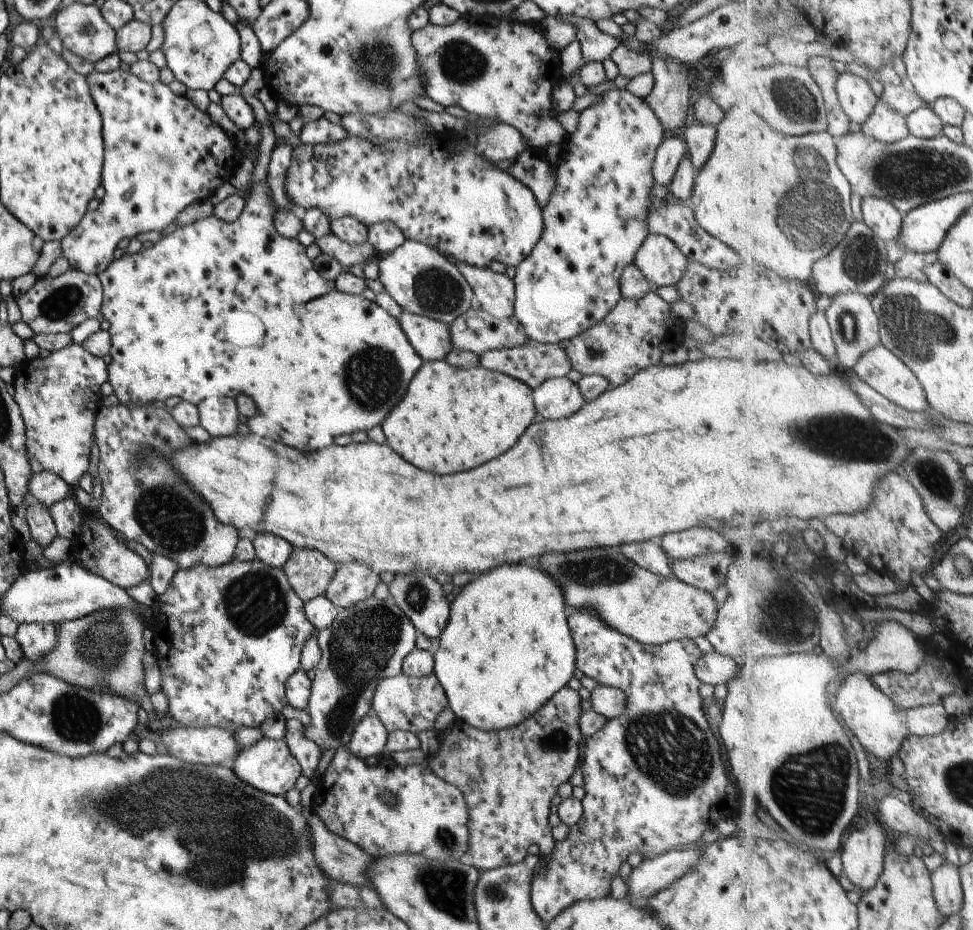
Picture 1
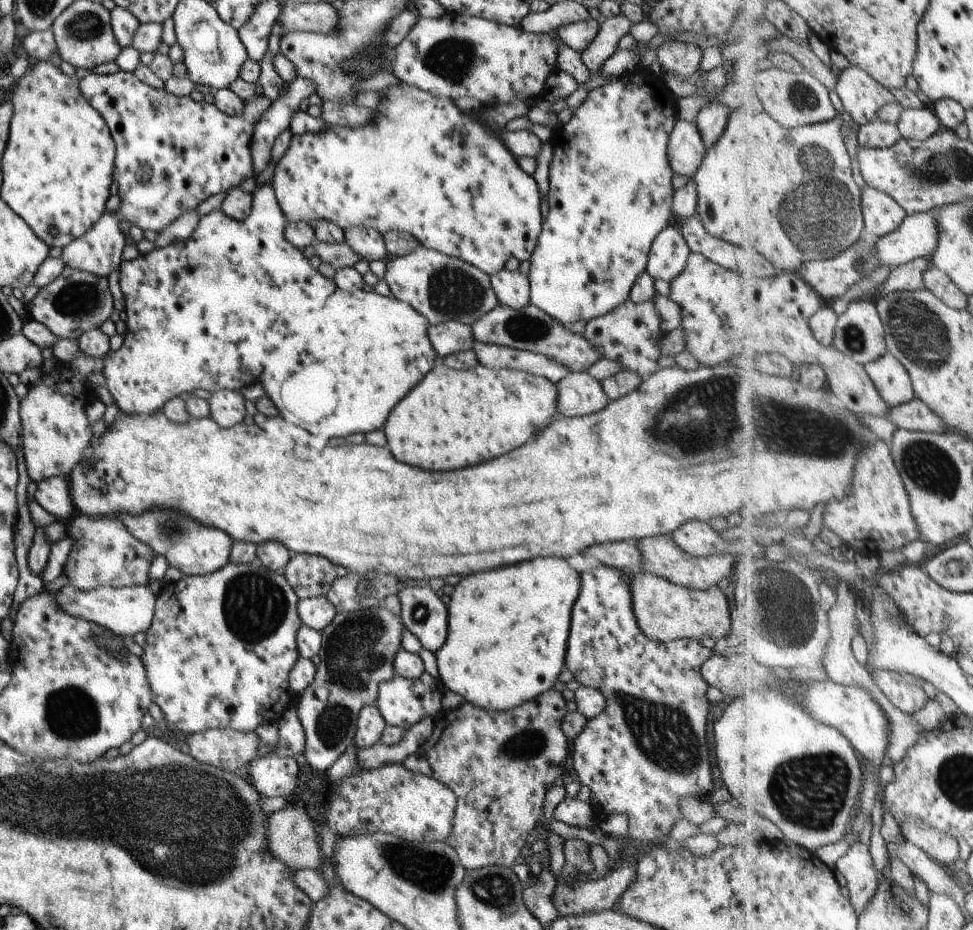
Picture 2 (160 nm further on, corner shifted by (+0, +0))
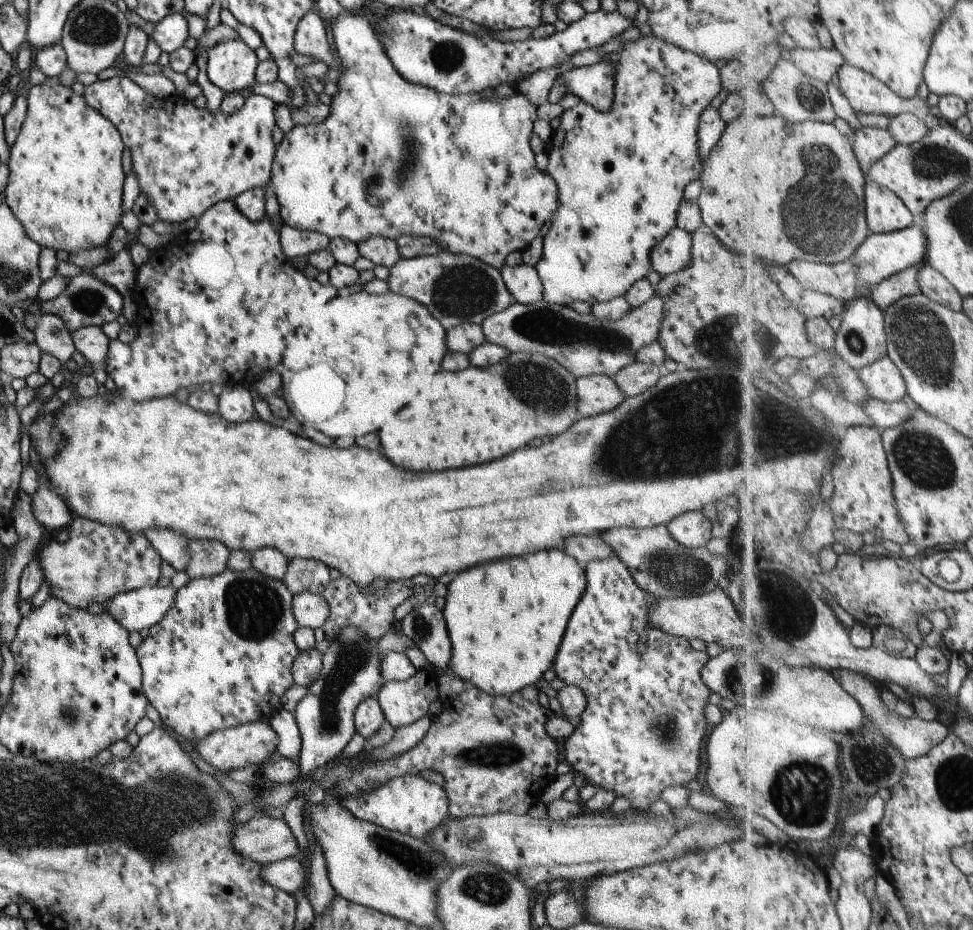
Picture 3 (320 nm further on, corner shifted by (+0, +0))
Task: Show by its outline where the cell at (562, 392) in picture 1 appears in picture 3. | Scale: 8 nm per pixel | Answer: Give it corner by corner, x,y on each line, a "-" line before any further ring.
604,375
577,377
575,380
575,410
579,416
595,416
613,410
624,400
611,378

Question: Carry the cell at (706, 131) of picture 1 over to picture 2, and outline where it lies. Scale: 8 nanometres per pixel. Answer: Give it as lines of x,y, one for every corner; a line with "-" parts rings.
704,101
701,110
695,116
695,130
699,132
705,150
719,137
731,111
721,104

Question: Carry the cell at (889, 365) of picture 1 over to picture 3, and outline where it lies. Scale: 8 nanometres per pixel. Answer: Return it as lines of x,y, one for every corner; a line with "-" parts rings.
890,357
883,358
861,371
871,396
885,402
901,402
909,396
906,379

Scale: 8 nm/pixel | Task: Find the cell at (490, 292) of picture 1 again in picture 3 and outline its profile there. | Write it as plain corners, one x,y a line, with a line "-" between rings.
529,264
501,266
501,280
512,300
519,304
531,304
542,299
541,282
534,267

